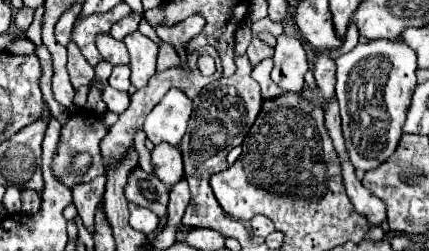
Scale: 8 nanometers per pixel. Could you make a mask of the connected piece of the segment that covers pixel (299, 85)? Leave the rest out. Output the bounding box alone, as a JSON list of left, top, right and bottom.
[271,35,309,91]

